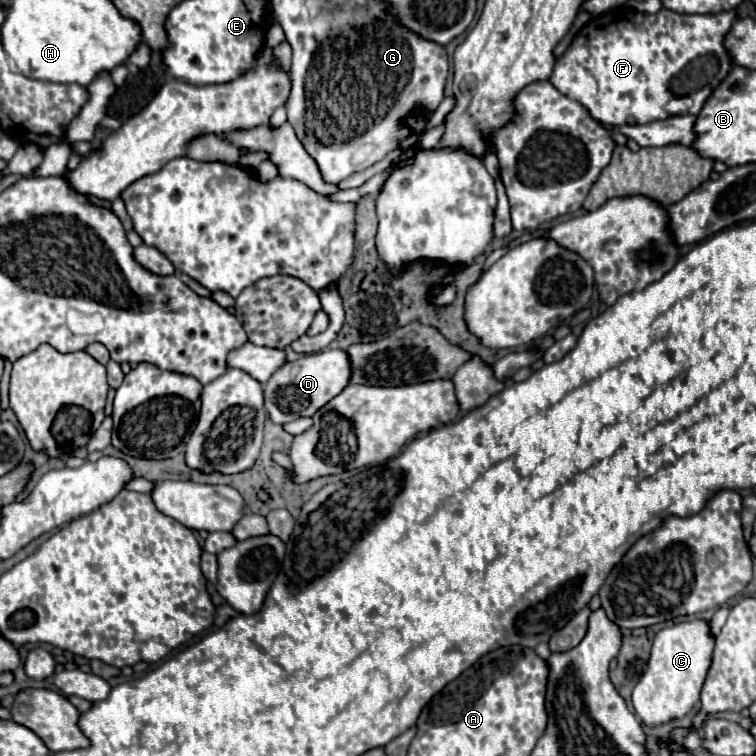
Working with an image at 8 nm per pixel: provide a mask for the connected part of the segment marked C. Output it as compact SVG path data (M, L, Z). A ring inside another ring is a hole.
M693 619L661 629L653 639L647 671L641 675L639 683L633 689L633 709L641 723L647 727L659 727L673 719L685 717L699 701L699 691L709 671L711 655L713 637L705 621Z

